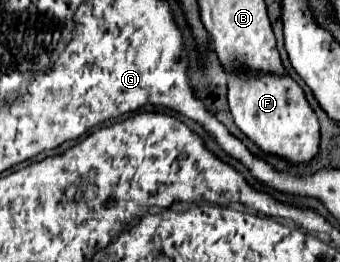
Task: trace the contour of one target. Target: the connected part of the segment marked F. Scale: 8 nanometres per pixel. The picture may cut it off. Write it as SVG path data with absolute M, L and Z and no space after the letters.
M228 72L228 102L234 124L248 136L264 154L284 158L288 164L306 164L318 156L320 124L310 108L302 88L286 76L246 76Z

